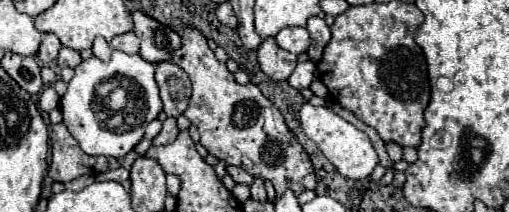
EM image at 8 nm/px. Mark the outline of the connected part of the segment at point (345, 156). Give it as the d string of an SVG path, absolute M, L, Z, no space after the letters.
M305 102L299 110L299 120L301 126L305 130L305 134L319 146L319 150L325 154L325 158L337 168L339 174L343 174L345 178L351 180L363 180L367 178L373 168L379 164L377 152L369 142L369 136L361 130L357 130L353 124L349 124L347 120L343 120L339 114L335 114L333 110L325 108L325 106L311 106L309 102Z

